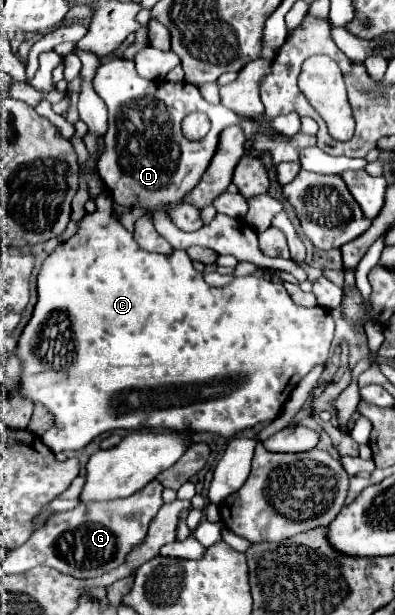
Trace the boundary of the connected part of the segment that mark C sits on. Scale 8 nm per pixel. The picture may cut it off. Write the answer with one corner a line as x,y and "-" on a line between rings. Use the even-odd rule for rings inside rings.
104,191
96,199
96,213
86,215
80,229
64,245
52,251
38,275
38,303
34,315
24,327
18,341
18,357
24,363
24,375
18,383
18,395
30,399
32,403
42,403
54,415
54,427
48,429
46,445
54,451
76,451
86,447
94,437
114,431
114,429
166,429
166,431
210,431
226,439
234,437
238,431
254,427
256,423
274,421
282,405
286,403
290,391
298,381
308,375
316,365
326,365
330,353
330,341
334,337
334,319
324,307
300,307
296,305
282,281
264,279
260,275
246,275
234,279
226,287
210,287
204,283
202,273
192,267
186,251
174,251
170,255
150,253
138,247
132,233
128,233
120,221
112,215
112,195

